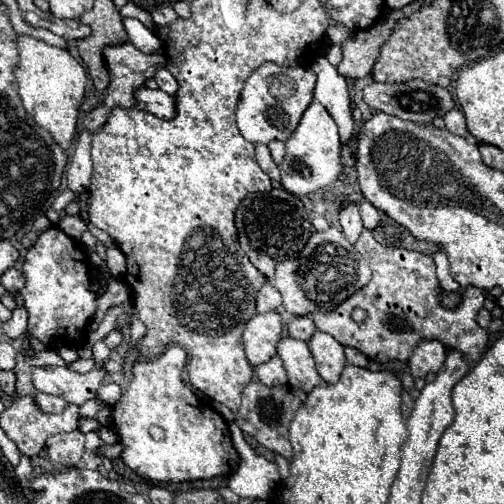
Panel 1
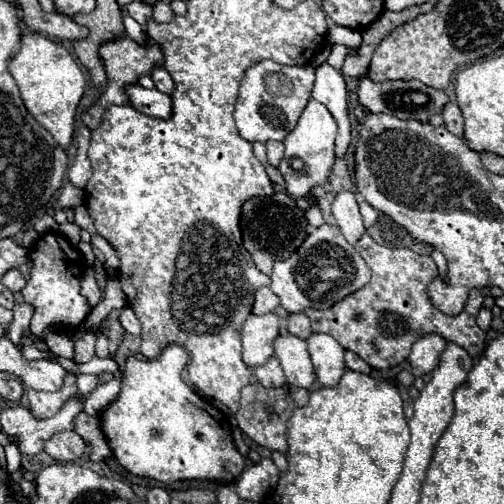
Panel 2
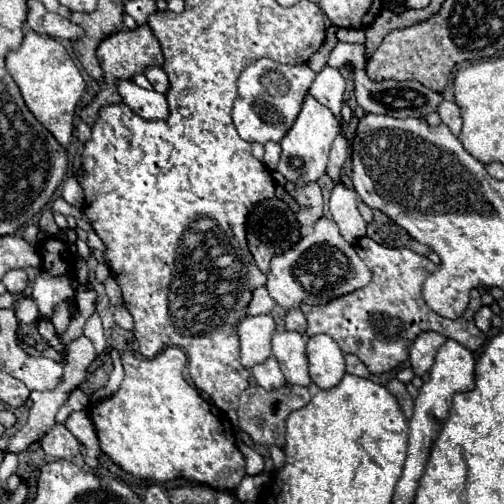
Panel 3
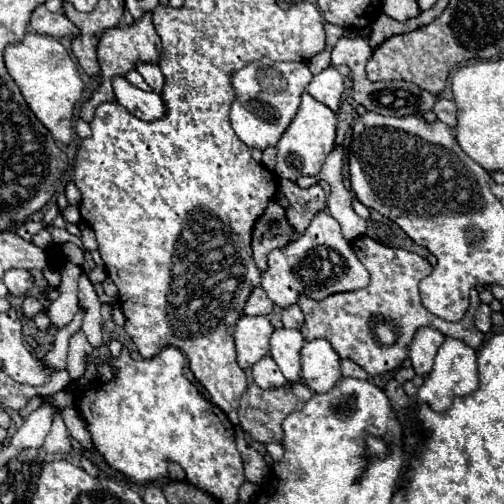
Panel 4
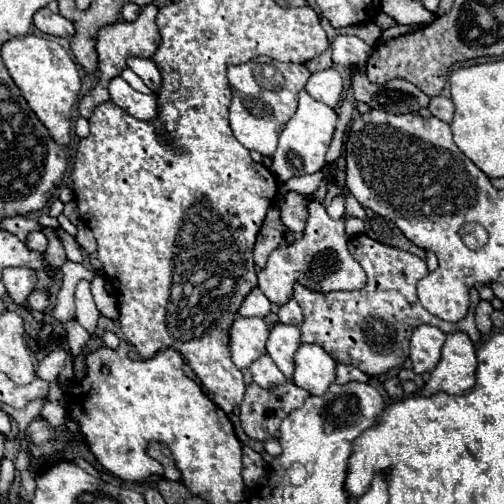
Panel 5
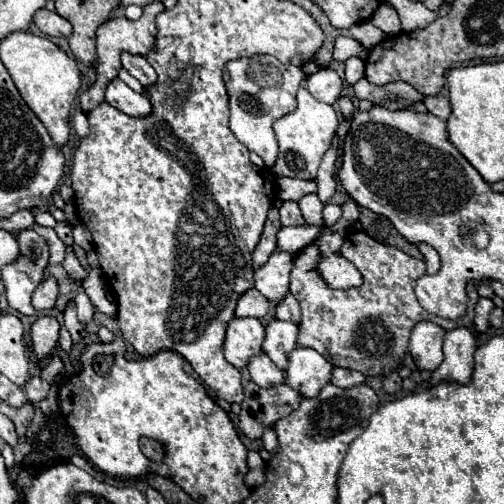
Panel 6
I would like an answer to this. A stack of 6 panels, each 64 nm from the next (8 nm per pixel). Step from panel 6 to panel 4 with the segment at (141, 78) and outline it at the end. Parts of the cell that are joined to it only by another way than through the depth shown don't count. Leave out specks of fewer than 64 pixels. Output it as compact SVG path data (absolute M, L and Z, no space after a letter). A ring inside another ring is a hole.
M138 62L136 64L136 72L140 72L140 76L146 80L146 84L154 90L154 92L162 92L164 86L164 76L158 68L158 64L148 64L148 62Z

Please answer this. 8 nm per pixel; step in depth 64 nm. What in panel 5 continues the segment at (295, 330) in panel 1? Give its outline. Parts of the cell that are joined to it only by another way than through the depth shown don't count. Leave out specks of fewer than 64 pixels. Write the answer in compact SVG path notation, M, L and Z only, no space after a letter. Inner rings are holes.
M290 298L286 304L280 306L278 316L280 316L282 324L294 324L294 326L302 324L302 310L294 298Z

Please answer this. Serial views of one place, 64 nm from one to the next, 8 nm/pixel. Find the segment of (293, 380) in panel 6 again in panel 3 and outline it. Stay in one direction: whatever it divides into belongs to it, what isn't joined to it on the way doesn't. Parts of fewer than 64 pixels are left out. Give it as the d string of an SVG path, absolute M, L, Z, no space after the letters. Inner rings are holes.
M326 334L312 336L306 344L306 356L308 356L308 376L312 384L316 384L320 390L330 390L342 380L344 354L330 336Z

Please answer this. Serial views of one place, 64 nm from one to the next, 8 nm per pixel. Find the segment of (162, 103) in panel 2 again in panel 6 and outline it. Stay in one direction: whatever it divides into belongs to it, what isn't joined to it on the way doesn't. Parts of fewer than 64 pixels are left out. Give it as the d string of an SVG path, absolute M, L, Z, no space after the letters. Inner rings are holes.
M114 78L106 88L106 102L128 116L148 116L150 102L144 94L130 90L120 78Z

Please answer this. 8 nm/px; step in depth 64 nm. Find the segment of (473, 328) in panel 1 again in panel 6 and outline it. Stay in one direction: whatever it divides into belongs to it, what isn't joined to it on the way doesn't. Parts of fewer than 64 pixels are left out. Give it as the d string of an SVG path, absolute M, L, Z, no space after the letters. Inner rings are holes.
M360 230L346 232L344 244L338 254L350 260L360 270L364 278L362 286L348 290L330 288L318 268L322 252L316 244L310 244L296 256L290 274L290 292L296 296L302 308L298 346L320 352L332 366L358 370L364 376L382 376L400 366L404 354L408 352L410 332L418 322L430 320L444 330L452 330L456 326L474 326L474 306L480 296L472 282L466 284L466 314L458 320L444 320L426 312L414 296L416 280L426 272L424 260L412 258L398 248L384 246Z

